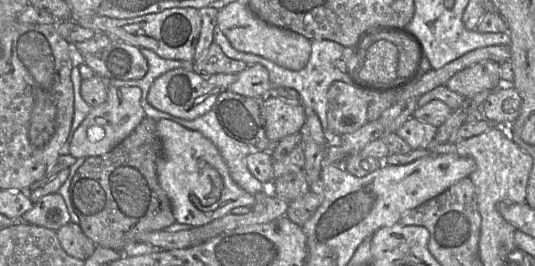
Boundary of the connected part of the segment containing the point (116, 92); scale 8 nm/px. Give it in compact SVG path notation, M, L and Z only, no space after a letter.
M109 85L107 87L106 101L99 106L92 107L89 114L75 131L70 144L70 154L76 159L81 157L88 158L104 155L114 149L129 136L135 127L147 116L140 104L140 100L141 89L138 87L115 87Z

